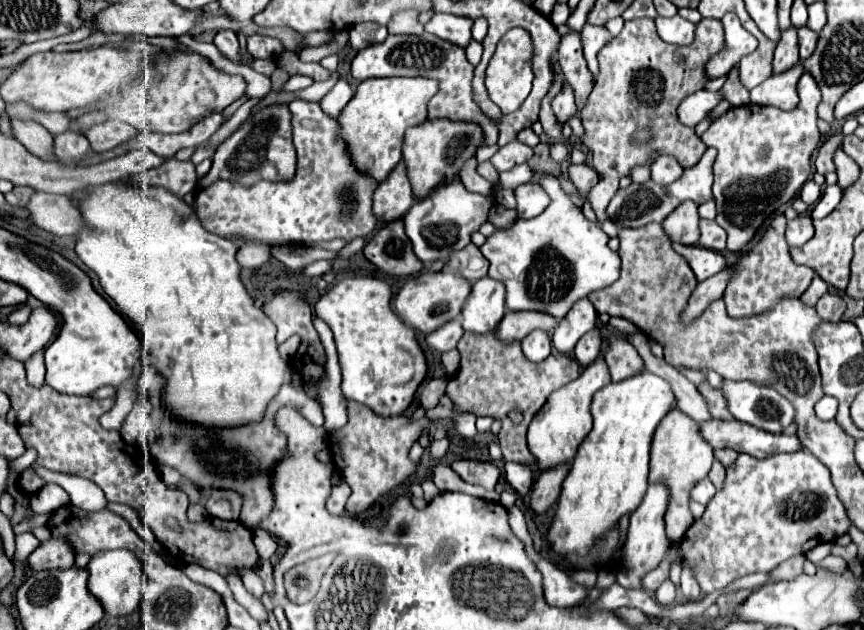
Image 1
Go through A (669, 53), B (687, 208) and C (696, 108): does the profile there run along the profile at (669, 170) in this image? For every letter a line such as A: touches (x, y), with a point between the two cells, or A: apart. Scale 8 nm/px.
A: touches (673, 156)
B: apart
C: apart

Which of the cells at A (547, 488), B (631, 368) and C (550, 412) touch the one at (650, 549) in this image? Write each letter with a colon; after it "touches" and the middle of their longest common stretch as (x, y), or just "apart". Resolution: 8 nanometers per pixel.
A: apart
B: apart
C: apart

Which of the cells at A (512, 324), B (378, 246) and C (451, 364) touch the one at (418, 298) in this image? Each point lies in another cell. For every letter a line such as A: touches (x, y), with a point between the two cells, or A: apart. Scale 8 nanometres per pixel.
A: apart
B: touches (416, 273)
C: apart

